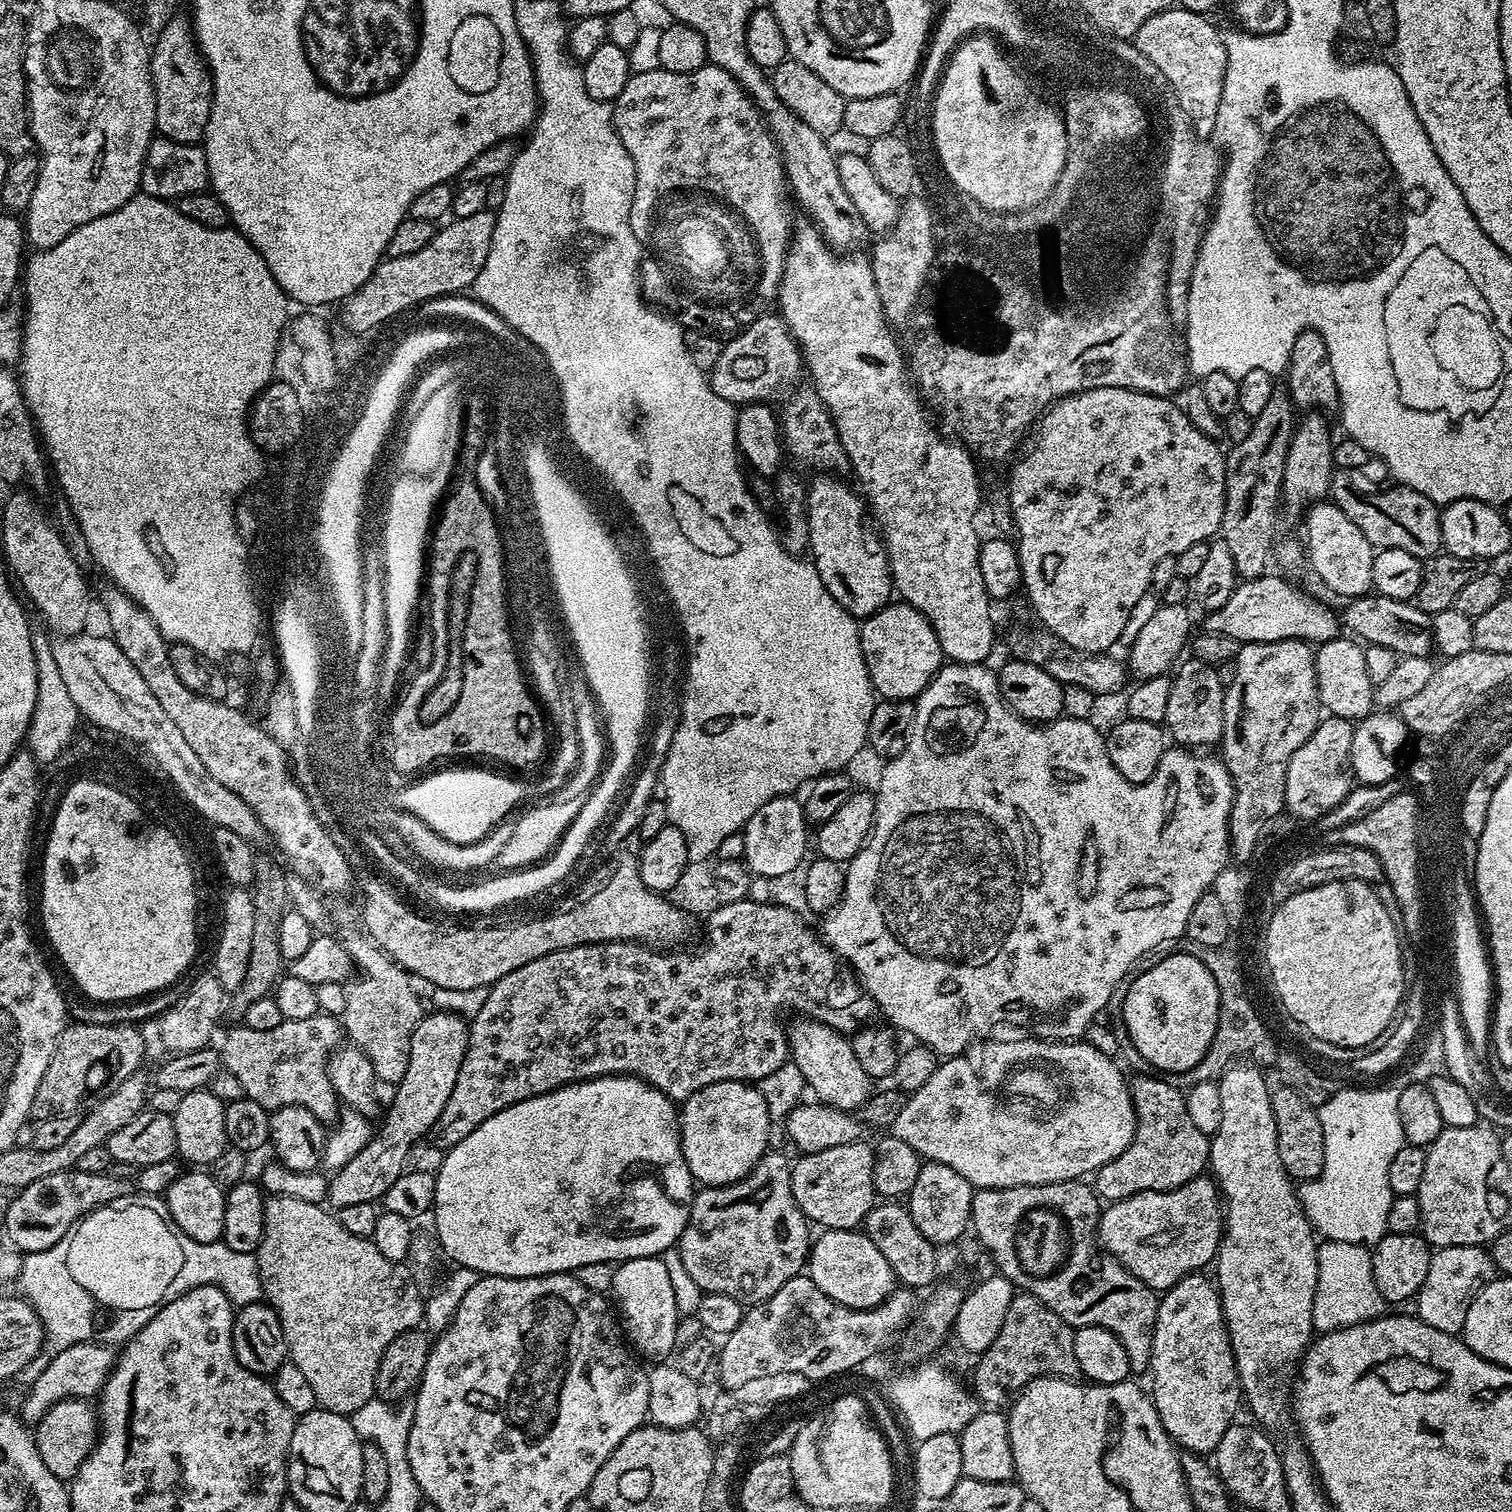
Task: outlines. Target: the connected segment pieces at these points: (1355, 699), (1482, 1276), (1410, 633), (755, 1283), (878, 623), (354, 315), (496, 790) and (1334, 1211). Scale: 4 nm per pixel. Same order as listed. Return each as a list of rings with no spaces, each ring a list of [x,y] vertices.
[[[1348,639],[1326,640],[1315,649],[1316,681],[1320,703],[1328,716],[1359,722],[1374,710],[1374,683],[1366,666],[1365,645]]]
[[[1446,1246],[1433,1251],[1430,1270],[1426,1270],[1426,1282],[1414,1297],[1415,1315],[1434,1330],[1463,1333],[1467,1310],[1481,1288],[1494,1276],[1492,1257],[1480,1246]]]
[[[1379,594],[1351,599],[1344,612],[1342,622],[1347,628],[1354,632],[1355,637],[1370,644],[1382,645],[1394,651],[1399,657],[1422,657],[1431,655],[1434,648],[1434,637],[1432,634],[1431,617],[1429,613],[1421,611],[1420,608],[1407,601],[1388,599]]]
[[[769,1150],[765,1152],[764,1157],[756,1163],[754,1170],[750,1170],[750,1174],[746,1174],[746,1178],[742,1178],[738,1182],[727,1184],[721,1188],[701,1187],[699,1191],[693,1195],[692,1203],[688,1210],[688,1224],[685,1226],[684,1232],[678,1241],[678,1251],[682,1258],[683,1265],[686,1266],[687,1273],[690,1274],[690,1277],[698,1284],[704,1294],[725,1295],[728,1298],[736,1299],[737,1302],[743,1306],[751,1306],[761,1304],[764,1300],[769,1300],[778,1290],[782,1290],[782,1286],[786,1286],[786,1282],[790,1282],[790,1278],[801,1275],[801,1273],[805,1271],[806,1261],[810,1251],[808,1228],[810,1229],[810,1221],[802,1214],[798,1202],[794,1202],[790,1160],[787,1160],[780,1152]]]
[[[889,602],[885,608],[863,621],[860,624],[860,645],[872,687],[877,697],[885,700],[912,700],[919,696],[942,667],[942,653],[936,632],[922,613],[903,602]]]
[[[485,210],[470,214],[470,218],[452,218],[448,221],[449,224],[437,230],[434,238],[430,238],[430,242],[422,246],[418,254],[381,260],[369,280],[353,296],[343,301],[342,311],[346,314],[348,324],[370,332],[375,329],[375,324],[398,315],[403,308],[412,308],[420,303],[423,305],[429,300],[454,296],[471,289],[472,283],[478,278],[478,270],[482,270],[486,262],[486,254],[490,254],[496,212]]]
[[[448,768],[445,772],[436,772],[433,776],[426,777],[421,784],[414,782],[410,786],[411,794],[407,799],[413,806],[412,814],[442,838],[458,844],[472,844],[483,839],[509,815],[507,812],[516,803],[520,804],[525,799],[525,794],[517,783],[509,783],[499,771],[487,772],[484,768]]]
[[[1348,1088],[1332,1094],[1325,1104],[1319,1105],[1322,1134],[1326,1142],[1324,1169],[1318,1180],[1305,1180],[1299,1193],[1308,1222],[1325,1241],[1337,1240],[1375,1246],[1388,1232],[1388,1211],[1392,1205],[1390,1190],[1390,1158],[1398,1154],[1406,1141],[1402,1122],[1398,1118],[1400,1088]]]

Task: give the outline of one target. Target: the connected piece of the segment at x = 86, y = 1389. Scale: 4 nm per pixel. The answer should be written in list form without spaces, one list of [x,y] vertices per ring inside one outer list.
[[[89,1342],[86,1344],[75,1344],[59,1349],[56,1357],[37,1374],[20,1404],[18,1415],[25,1425],[35,1426],[58,1402],[63,1400],[75,1400],[77,1398],[92,1398],[103,1389],[104,1383],[108,1381],[108,1375],[118,1359],[117,1353],[111,1352],[109,1345],[104,1342]]]

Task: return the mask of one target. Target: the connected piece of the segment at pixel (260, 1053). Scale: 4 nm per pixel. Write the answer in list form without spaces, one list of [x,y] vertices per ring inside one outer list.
[[[317,1014],[310,1018],[282,1020],[270,1030],[232,1028],[222,1047],[222,1064],[241,1084],[241,1093],[258,1106],[275,1110],[298,1106],[310,1110],[325,1126],[335,1125],[342,1101],[330,1082],[328,1062],[342,1043],[342,1024],[337,1017]]]

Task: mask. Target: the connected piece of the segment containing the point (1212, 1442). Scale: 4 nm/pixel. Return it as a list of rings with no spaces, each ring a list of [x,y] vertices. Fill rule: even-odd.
[[[1204,1274],[1184,1276],[1159,1297],[1150,1365],[1150,1395],[1162,1426],[1173,1445],[1197,1454],[1215,1453],[1222,1434],[1237,1419],[1242,1397],[1220,1293],[1208,1280]]]

